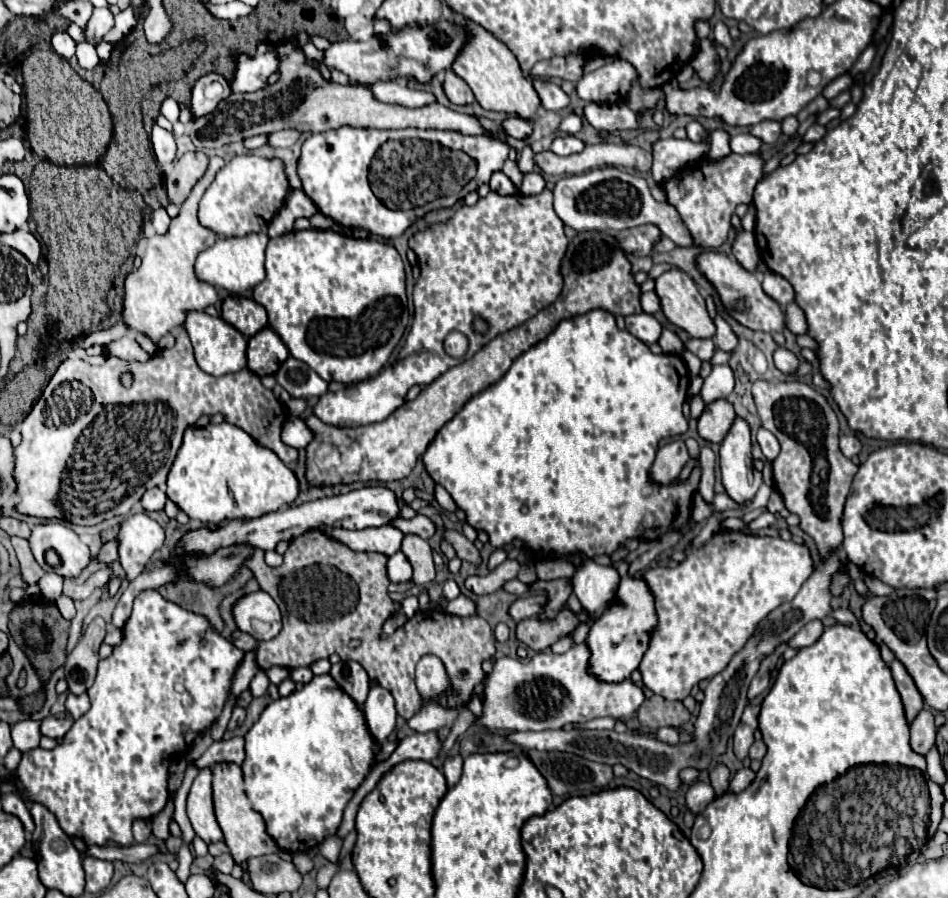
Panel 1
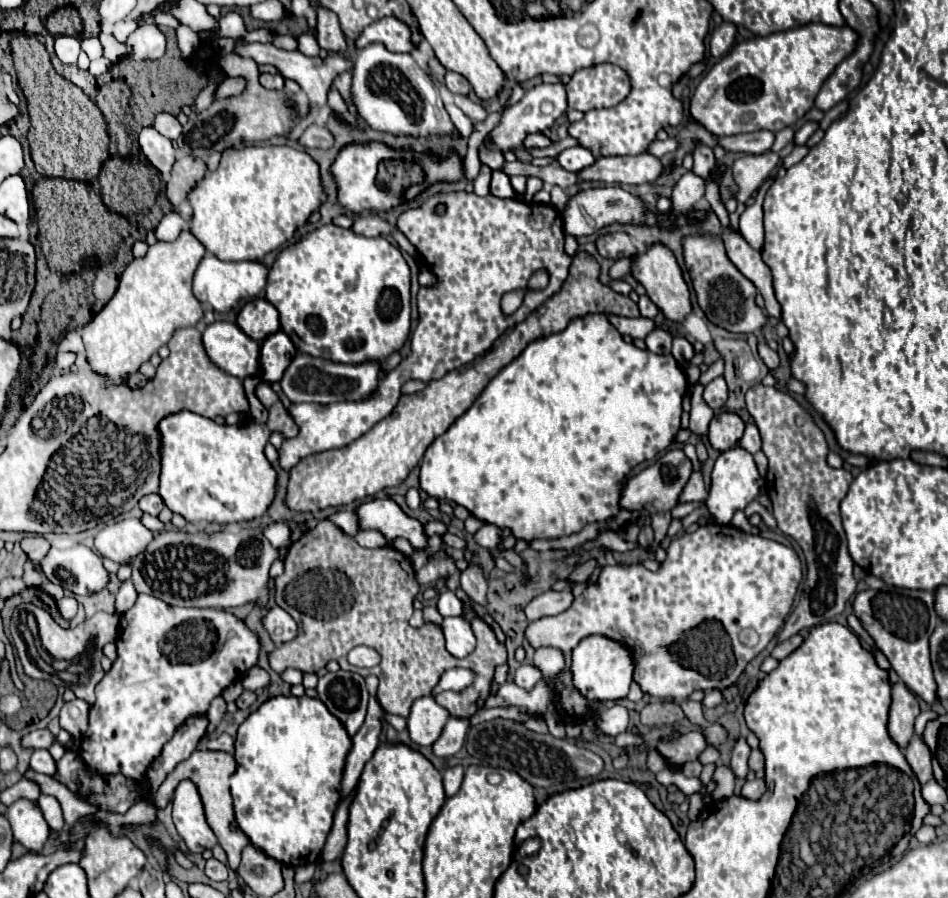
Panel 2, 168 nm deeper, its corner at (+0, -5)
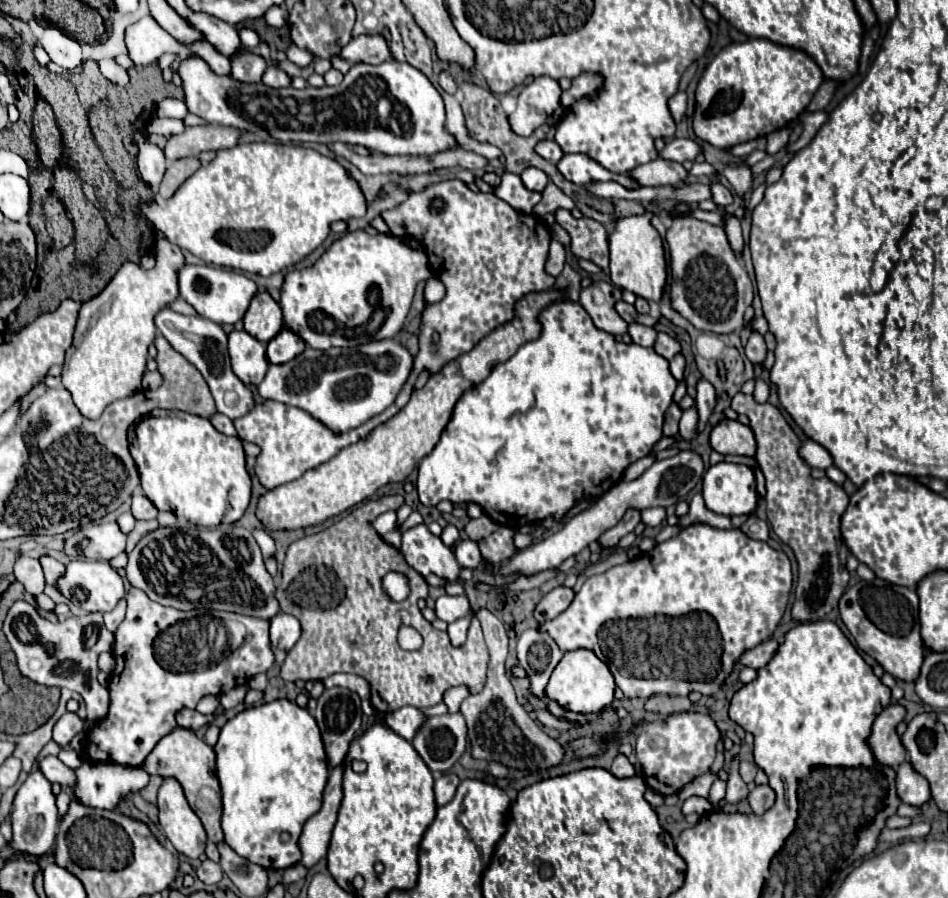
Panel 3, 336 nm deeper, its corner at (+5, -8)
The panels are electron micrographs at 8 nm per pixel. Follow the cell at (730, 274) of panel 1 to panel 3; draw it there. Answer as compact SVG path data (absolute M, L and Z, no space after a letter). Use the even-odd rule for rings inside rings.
M675 217L667 229L665 241L671 257L671 307L699 331L739 331L745 325L743 313L753 299L753 283L743 263L733 257L733 251L725 241L725 231L695 217Z

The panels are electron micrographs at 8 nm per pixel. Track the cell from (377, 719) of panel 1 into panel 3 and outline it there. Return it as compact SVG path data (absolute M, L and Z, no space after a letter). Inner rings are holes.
M339 765L337 769L333 769L329 773L329 781L327 781L327 787L325 787L325 793L323 793L323 801L321 801L321 809L307 819L305 827L303 827L303 833L299 837L299 849L301 849L301 865L305 865L307 869L311 869L321 857L327 855L327 847L329 847L329 837L331 837L331 831L333 831L333 825L337 821L337 809L341 805L341 769L343 765Z

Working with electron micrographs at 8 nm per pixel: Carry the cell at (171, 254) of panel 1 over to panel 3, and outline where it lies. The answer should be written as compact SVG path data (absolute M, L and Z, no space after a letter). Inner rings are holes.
M167 239L157 241L154 256L156 264L149 271L135 263L123 263L107 287L81 307L73 345L65 353L61 385L71 393L73 403L87 419L97 419L115 399L141 391L147 347L155 339L153 317L179 297L177 269L185 265L181 249Z

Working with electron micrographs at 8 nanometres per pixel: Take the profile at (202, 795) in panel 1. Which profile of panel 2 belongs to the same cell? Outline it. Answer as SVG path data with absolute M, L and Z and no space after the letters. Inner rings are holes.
M182 780L176 788L172 800L172 818L190 852L204 852L218 844L216 834L206 822L204 806L192 780Z

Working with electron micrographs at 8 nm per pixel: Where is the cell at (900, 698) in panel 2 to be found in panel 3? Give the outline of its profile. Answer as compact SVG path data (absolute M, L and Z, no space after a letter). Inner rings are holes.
M897 703L889 705L883 713L877 715L871 735L867 739L867 745L871 747L875 761L891 769L897 769L907 759L905 749L901 749L901 739L895 731L895 727L903 717L905 717L905 709L901 705Z

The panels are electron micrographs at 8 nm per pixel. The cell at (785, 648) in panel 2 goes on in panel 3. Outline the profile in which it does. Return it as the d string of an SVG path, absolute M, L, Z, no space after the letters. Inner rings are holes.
M769 639L753 649L747 649L741 657L739 657L739 663L745 665L745 667L753 667L753 669L759 669L763 665L769 663L769 659L773 657L773 653L777 651L777 641L775 639Z

